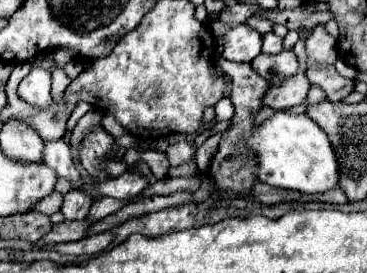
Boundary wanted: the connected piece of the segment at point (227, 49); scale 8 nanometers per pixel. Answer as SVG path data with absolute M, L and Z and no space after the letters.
M220 20L212 22L214 32L224 34L224 50L222 56L230 62L252 62L260 54L260 40L262 36L248 28L246 24L240 24L236 28L228 28Z

